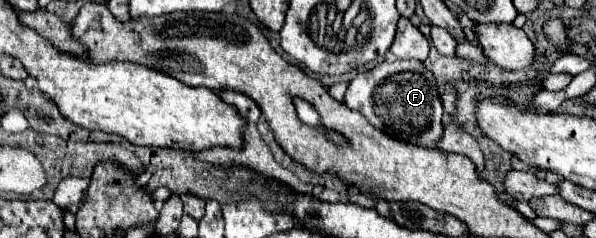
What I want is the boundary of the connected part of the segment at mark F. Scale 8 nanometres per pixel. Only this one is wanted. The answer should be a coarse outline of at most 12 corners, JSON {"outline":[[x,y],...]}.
{"outline":[[418,60],[358,72],[344,104],[392,138],[436,148],[442,102]]}

